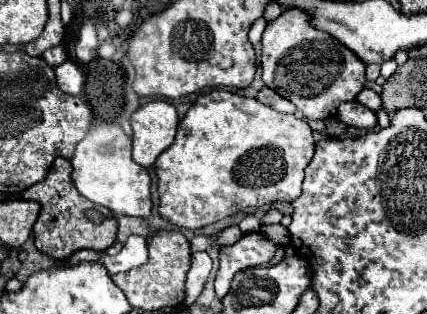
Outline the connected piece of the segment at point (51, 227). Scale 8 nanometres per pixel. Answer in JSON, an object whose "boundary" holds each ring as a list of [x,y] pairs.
{"boundary":[[[60,157],[54,161],[54,165],[50,167],[44,181],[32,185],[28,191],[22,193],[24,199],[40,203],[40,215],[34,225],[36,249],[58,261],[66,261],[68,257],[72,257],[76,251],[82,251],[82,249],[104,251],[116,243],[116,231],[118,231],[116,219],[104,219],[102,223],[88,221],[88,217],[86,217],[88,199],[84,199],[76,191],[74,183],[70,179],[70,173],[72,173],[70,161]]]}

